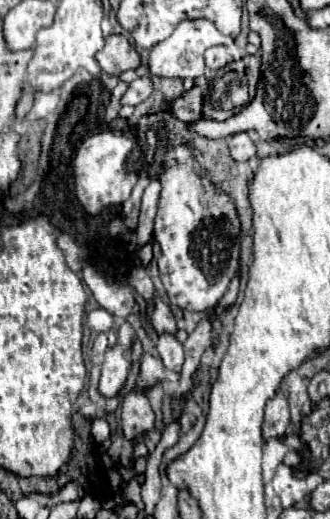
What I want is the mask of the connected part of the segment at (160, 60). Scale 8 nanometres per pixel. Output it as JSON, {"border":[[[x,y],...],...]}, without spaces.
{"border":[[[208,19],[182,21],[168,39],[164,39],[152,47],[150,61],[148,61],[150,71],[152,71],[152,75],[160,75],[160,77],[180,77],[180,79],[192,77],[192,79],[196,79],[204,73],[204,51],[208,47],[214,47],[220,43],[224,43],[224,35],[214,27],[212,21],[208,21]]]}

